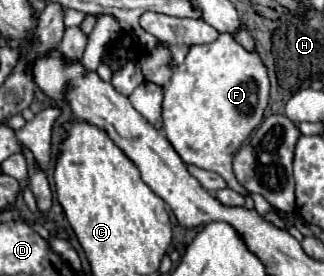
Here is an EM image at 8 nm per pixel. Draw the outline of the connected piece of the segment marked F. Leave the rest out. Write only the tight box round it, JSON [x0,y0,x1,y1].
[162,34,274,214]

